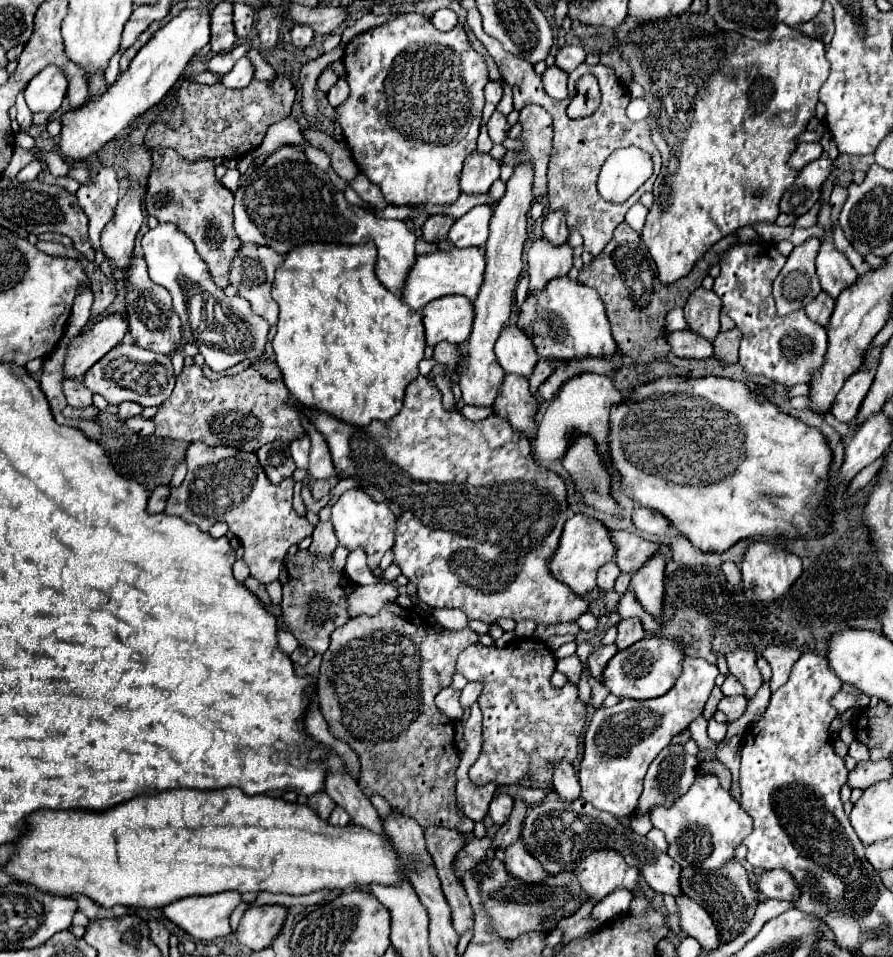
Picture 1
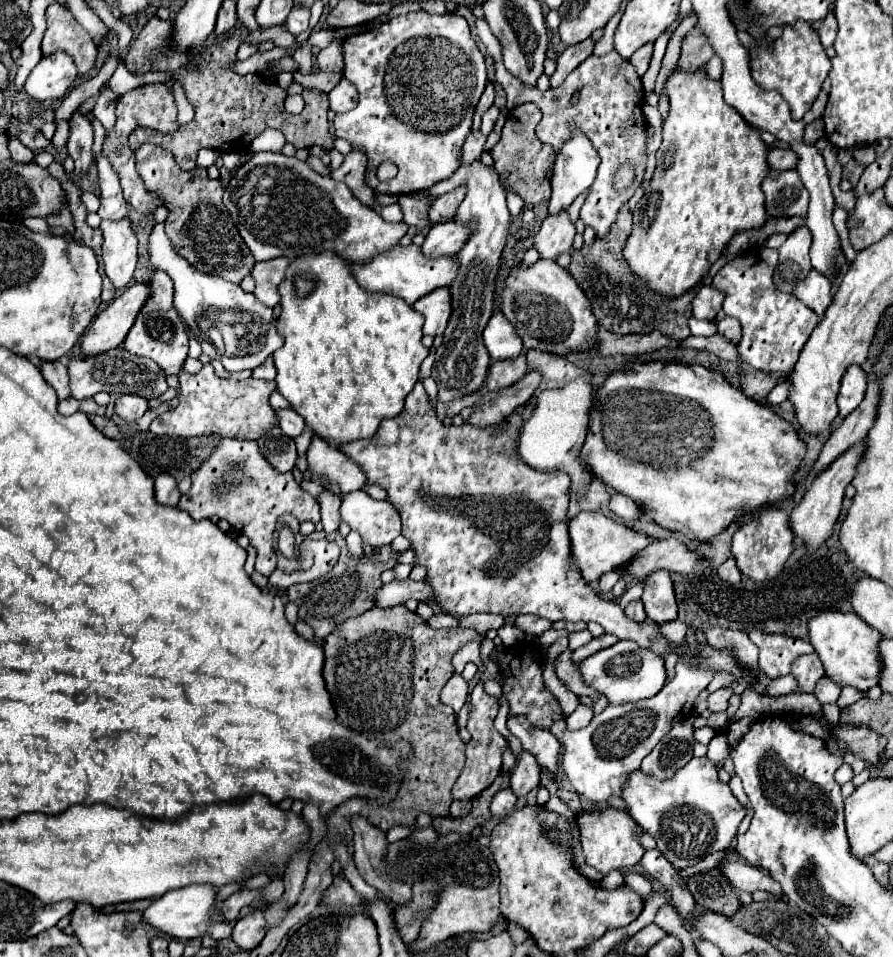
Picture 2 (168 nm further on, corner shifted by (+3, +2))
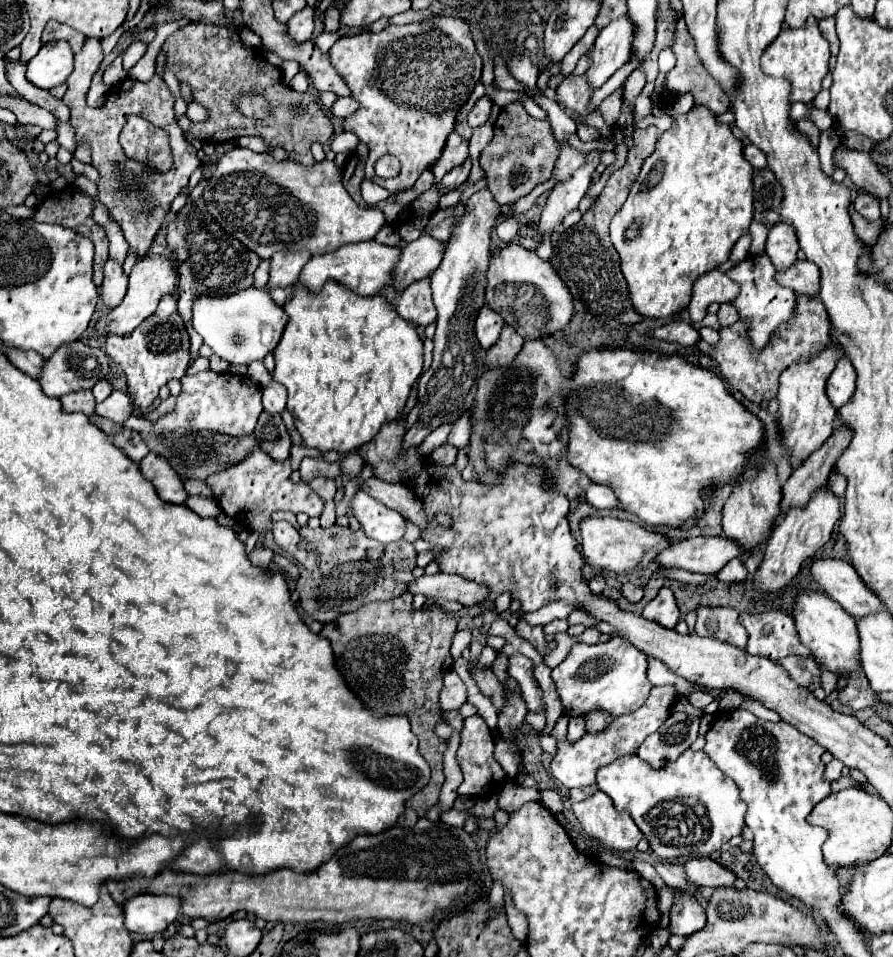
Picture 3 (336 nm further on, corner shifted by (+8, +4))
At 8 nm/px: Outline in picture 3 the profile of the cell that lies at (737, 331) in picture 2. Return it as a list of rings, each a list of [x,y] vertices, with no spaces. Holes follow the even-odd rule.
[[[721,304],[719,312],[717,312],[717,318],[719,318],[719,326],[721,326],[721,328],[733,326],[733,324],[739,320],[737,310],[735,310],[731,304]]]

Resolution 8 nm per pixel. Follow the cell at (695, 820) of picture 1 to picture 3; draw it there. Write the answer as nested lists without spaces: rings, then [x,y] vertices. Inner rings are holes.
[[[685,750],[675,762],[661,770],[649,768],[639,756],[623,756],[597,772],[597,786],[613,800],[617,812],[625,810],[633,816],[633,822],[649,840],[651,850],[659,860],[673,860],[679,856],[709,856],[717,852],[731,836],[739,836],[745,824],[743,814],[747,810],[745,802],[739,798],[739,788],[729,776],[725,776],[705,752]],[[677,806],[683,806],[681,816],[677,816]]]

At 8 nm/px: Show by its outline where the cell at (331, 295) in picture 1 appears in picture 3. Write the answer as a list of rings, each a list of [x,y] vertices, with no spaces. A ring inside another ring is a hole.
[[[329,280],[321,292],[297,288],[283,308],[289,322],[273,352],[273,380],[287,388],[287,410],[295,418],[295,428],[299,430],[303,444],[321,452],[335,450],[345,454],[357,450],[379,432],[383,422],[391,422],[403,412],[411,386],[423,370],[423,340],[411,322],[397,316],[393,304],[383,298],[353,296],[349,288],[333,284],[333,280]]]

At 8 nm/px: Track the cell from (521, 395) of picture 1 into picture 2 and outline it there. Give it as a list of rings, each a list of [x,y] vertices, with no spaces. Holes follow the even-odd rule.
[[[524,352],[514,360],[496,360],[496,362],[490,364],[488,378],[486,378],[486,388],[488,390],[506,388],[506,386],[518,382],[524,374],[526,374],[526,356],[524,356]]]

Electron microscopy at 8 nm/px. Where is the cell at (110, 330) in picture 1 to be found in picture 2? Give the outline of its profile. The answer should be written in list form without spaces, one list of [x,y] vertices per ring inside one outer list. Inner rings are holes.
[[[136,282],[136,286],[126,288],[122,296],[112,300],[102,312],[94,318],[94,322],[88,326],[82,350],[86,356],[94,356],[100,352],[106,352],[110,348],[118,348],[130,328],[136,322],[138,312],[150,298],[150,284],[148,282]]]

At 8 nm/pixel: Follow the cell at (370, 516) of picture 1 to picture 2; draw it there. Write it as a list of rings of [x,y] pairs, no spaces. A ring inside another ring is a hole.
[[[356,490],[350,492],[342,498],[342,508],[340,508],[342,520],[348,522],[348,526],[352,530],[358,530],[360,536],[370,542],[372,546],[384,546],[390,544],[394,538],[398,538],[402,534],[402,526],[400,526],[400,514],[398,510],[390,504],[390,502],[380,502],[374,500],[372,496],[368,496],[364,490]]]

